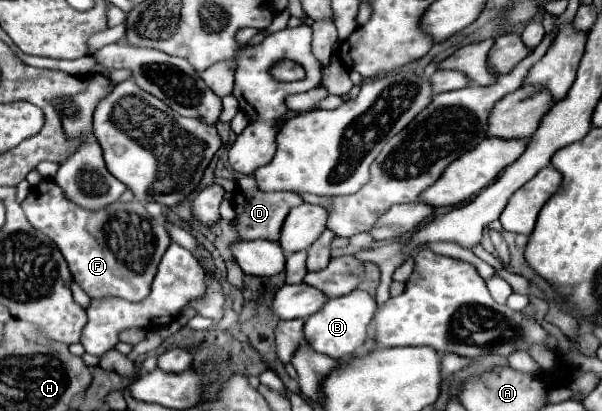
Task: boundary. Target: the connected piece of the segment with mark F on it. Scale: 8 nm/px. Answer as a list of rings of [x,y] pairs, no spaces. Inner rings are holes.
[[[42,179],[32,187],[28,197],[22,201],[22,209],[34,229],[54,239],[68,261],[74,281],[92,299],[114,295],[126,301],[142,301],[150,293],[156,267],[172,243],[164,219],[150,217],[142,203],[116,201],[110,207],[90,211],[66,199],[54,179]]]

